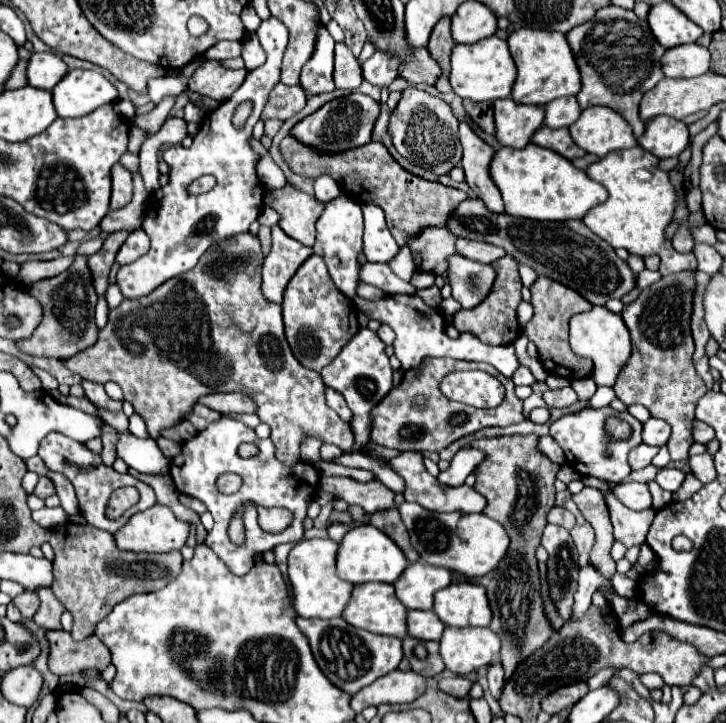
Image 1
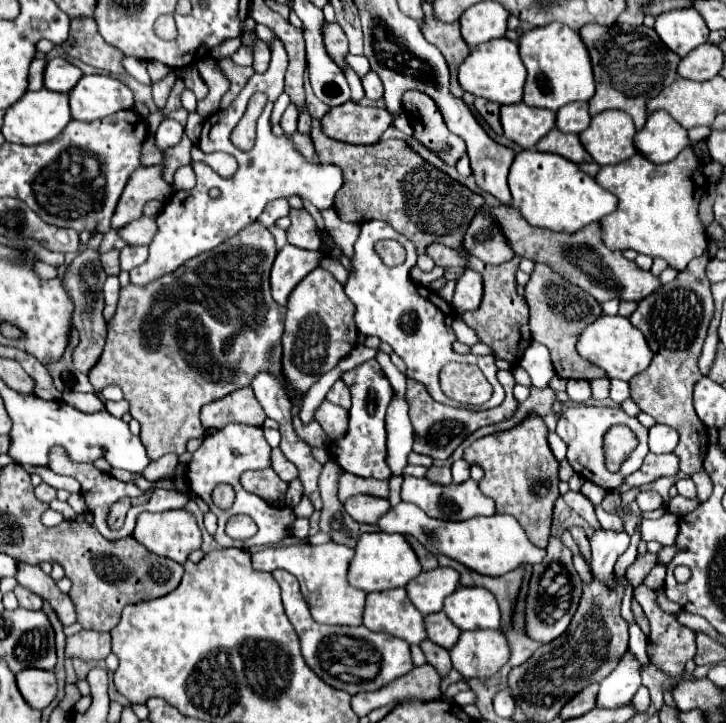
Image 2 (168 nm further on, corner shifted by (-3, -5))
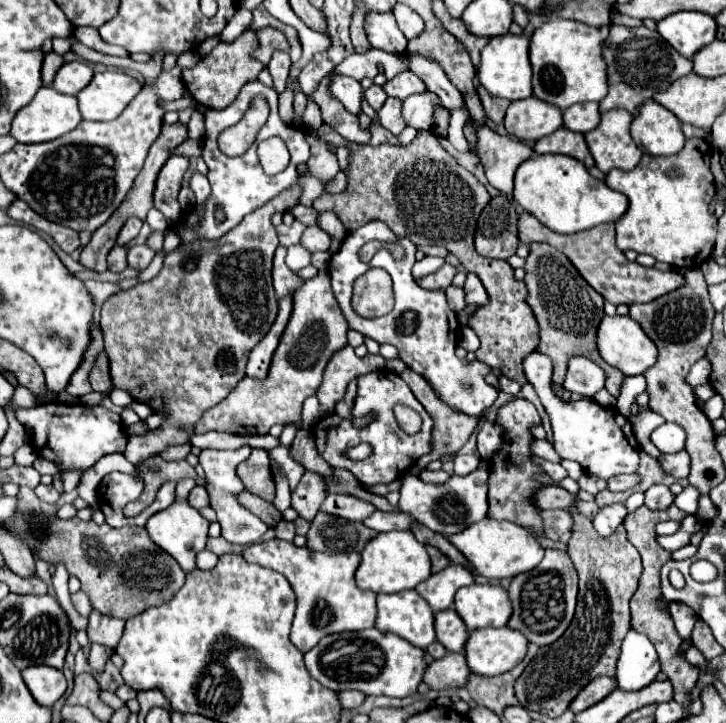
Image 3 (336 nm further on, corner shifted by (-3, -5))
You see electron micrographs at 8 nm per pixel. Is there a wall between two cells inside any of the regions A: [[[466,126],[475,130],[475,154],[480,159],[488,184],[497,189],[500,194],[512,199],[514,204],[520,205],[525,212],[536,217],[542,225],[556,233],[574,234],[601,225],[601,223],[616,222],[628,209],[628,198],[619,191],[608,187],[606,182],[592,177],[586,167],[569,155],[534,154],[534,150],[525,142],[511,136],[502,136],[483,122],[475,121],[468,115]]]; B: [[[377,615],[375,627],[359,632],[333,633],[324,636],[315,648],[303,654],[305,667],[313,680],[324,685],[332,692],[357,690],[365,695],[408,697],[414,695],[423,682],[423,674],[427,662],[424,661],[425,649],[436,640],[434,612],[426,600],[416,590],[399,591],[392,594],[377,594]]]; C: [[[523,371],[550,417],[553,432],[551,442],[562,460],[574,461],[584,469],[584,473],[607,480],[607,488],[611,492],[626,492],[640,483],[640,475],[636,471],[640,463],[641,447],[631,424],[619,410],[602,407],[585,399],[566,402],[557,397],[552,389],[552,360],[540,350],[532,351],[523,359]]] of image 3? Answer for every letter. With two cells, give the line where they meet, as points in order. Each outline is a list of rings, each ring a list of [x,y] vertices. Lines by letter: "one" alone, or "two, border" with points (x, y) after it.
A: two, border (533, 154), (524, 160), (514, 171), (512, 198)
B: two, border (375, 628), (384, 632), (398, 634), (424, 650)
C: two, border (635, 473), (619, 473), (606, 479)

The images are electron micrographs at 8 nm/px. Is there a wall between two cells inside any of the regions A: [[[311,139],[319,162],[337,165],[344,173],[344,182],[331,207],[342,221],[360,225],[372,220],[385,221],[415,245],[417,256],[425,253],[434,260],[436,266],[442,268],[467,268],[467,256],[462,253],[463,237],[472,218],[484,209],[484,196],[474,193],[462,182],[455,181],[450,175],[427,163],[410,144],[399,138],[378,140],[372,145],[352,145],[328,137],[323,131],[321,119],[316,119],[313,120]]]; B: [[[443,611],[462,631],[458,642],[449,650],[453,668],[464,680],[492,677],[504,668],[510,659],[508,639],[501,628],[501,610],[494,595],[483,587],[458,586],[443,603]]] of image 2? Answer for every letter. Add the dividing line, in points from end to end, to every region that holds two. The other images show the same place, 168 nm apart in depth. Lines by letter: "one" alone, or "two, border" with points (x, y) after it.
A: two, border (425, 252), (425, 249), (432, 242), (440, 242), (461, 252)
B: two, border (501, 629), (476, 628), (462, 632)

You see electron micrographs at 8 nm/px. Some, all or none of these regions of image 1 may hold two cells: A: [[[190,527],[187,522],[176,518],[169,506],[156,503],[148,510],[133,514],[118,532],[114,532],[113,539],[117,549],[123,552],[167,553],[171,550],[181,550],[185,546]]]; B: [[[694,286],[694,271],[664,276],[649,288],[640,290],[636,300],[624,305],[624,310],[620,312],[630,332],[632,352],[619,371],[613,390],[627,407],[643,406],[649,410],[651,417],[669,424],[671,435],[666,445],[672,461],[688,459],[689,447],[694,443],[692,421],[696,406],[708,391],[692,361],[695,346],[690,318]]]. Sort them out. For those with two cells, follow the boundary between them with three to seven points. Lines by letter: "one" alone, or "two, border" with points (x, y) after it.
A: one
B: one

